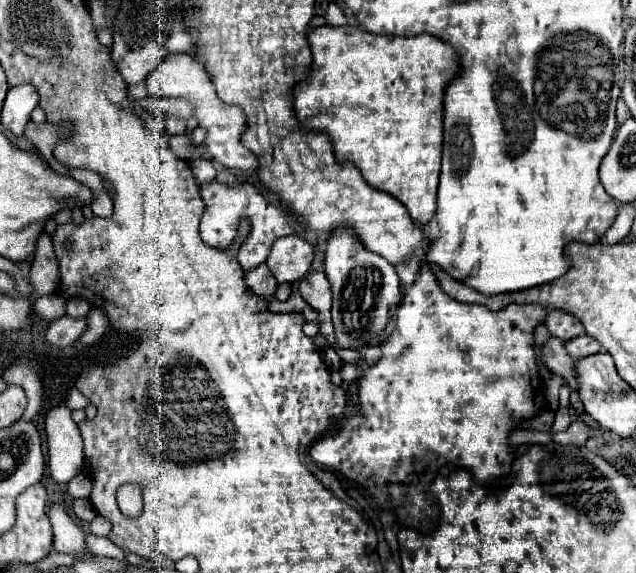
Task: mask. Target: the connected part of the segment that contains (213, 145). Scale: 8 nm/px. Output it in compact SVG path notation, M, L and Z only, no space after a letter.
M166 54L164 60L148 74L146 90L148 90L148 94L152 94L156 98L184 98L194 106L194 118L198 120L198 126L206 130L202 148L212 156L212 160L216 160L222 166L232 168L232 170L256 170L258 168L256 156L248 148L244 148L240 142L240 134L246 124L244 112L240 108L228 106L218 100L206 70L194 56Z

